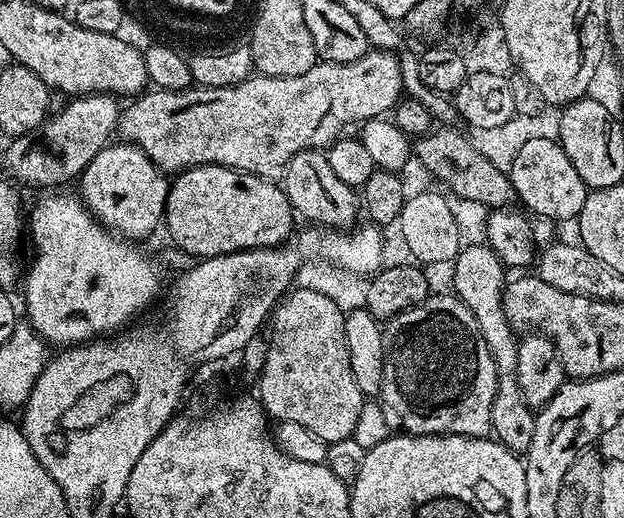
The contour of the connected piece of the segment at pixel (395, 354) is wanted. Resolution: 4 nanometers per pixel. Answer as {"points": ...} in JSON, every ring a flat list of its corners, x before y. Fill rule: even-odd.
{"points":[[435,292,395,318,386,319,383,343,385,356,377,401,381,412,385,412,388,431,404,434,456,434,470,438,485,438,491,434,493,396,497,394,499,373,481,336,479,321,458,296,451,292]]}

